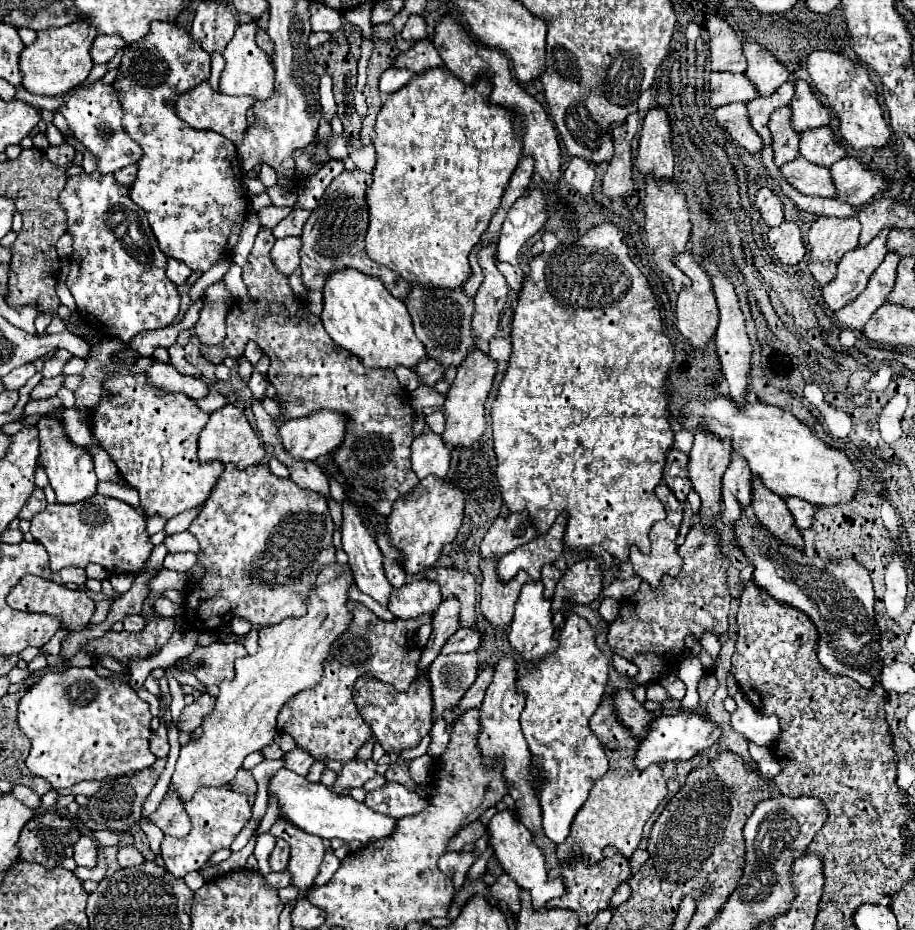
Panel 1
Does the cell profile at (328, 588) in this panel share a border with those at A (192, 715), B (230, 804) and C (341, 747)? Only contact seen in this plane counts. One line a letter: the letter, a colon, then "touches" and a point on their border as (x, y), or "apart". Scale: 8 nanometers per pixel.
A: touches (211, 713)
B: touches (201, 787)
C: touches (323, 667)

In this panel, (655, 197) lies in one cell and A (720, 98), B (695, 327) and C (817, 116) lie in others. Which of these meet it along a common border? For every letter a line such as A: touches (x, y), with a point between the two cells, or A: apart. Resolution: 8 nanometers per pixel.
A: apart
B: touches (681, 269)
C: apart

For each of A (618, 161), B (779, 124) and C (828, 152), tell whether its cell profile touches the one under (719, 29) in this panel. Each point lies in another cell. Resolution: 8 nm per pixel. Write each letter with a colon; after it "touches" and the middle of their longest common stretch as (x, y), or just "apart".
A: apart
B: apart
C: apart

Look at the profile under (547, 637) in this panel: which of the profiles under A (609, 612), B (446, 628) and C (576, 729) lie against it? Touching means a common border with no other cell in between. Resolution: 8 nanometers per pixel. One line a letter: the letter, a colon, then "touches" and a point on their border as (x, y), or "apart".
A: apart
B: apart
C: touches (551, 651)

